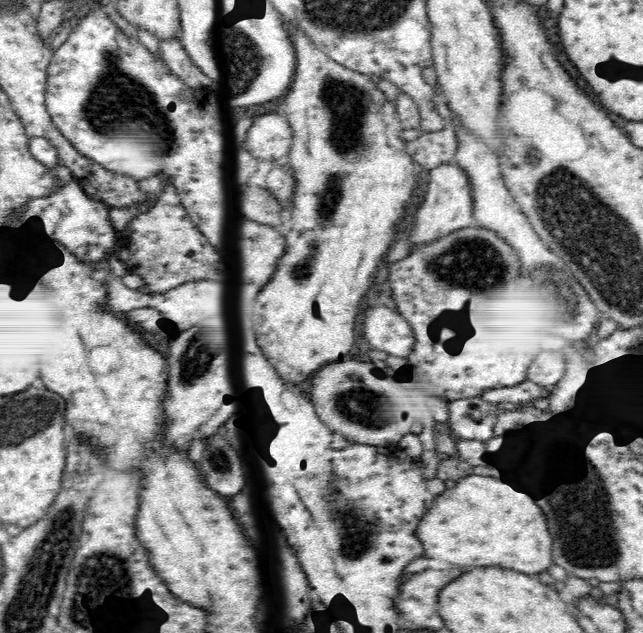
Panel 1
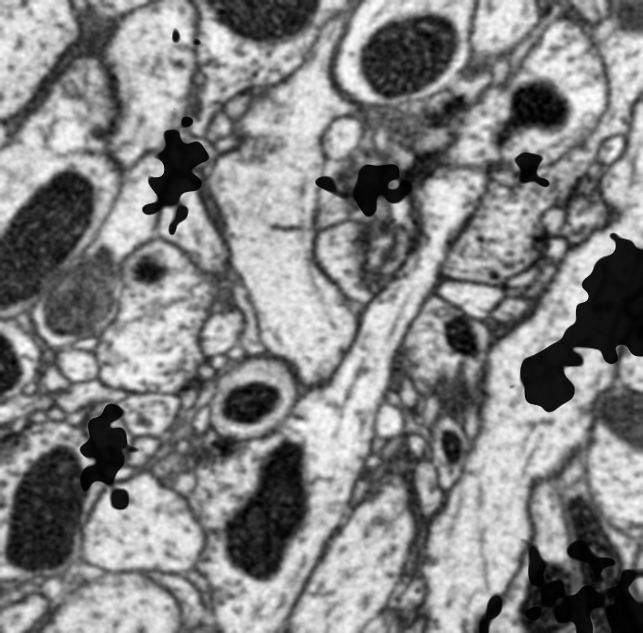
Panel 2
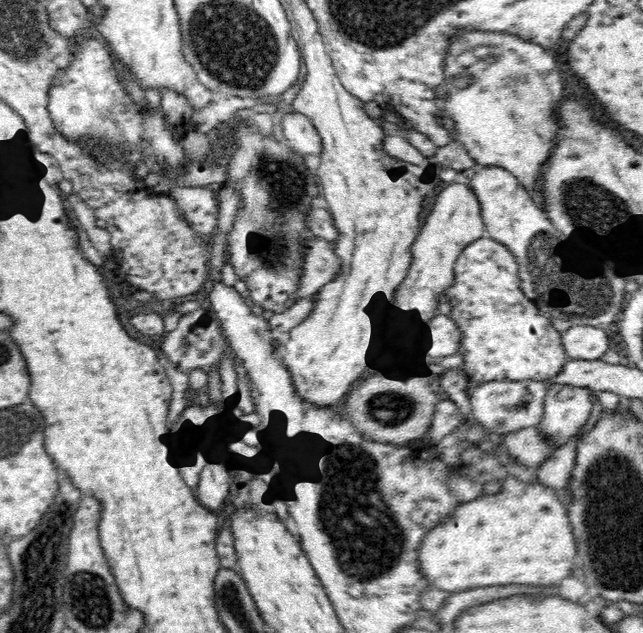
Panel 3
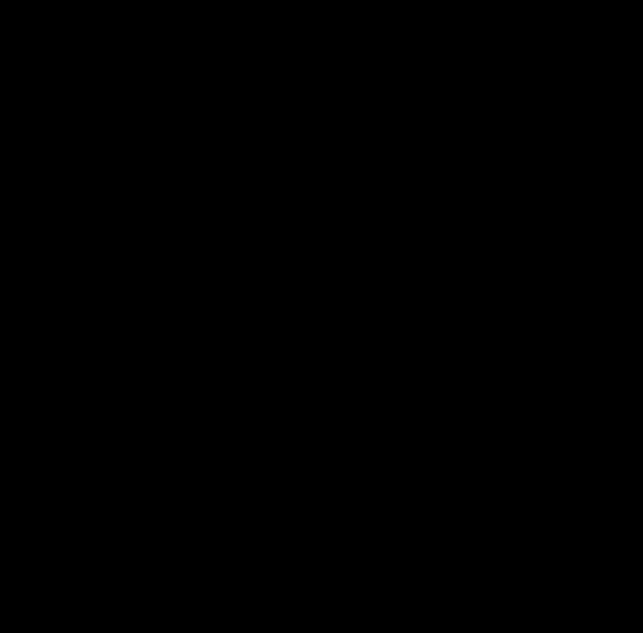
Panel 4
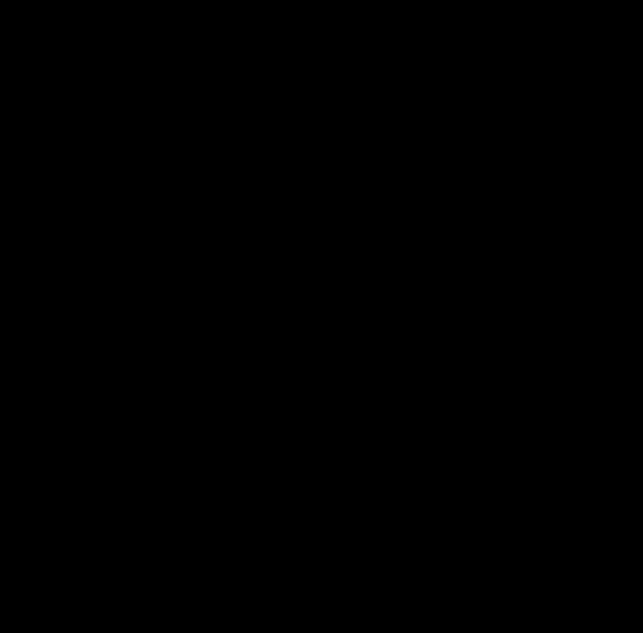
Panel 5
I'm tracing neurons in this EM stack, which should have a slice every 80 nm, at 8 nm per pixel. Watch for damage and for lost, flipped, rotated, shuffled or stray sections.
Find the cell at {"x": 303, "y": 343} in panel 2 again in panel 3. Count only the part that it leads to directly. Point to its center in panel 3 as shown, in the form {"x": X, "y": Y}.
{"x": 374, "y": 195}

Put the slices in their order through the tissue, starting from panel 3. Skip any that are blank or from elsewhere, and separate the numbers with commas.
3, 2, 1

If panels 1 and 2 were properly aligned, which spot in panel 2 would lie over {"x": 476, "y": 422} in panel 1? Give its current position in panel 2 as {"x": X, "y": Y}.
{"x": 149, "y": 417}

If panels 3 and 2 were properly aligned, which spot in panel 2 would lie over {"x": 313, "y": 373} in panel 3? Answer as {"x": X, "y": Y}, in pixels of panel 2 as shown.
{"x": 323, "y": 363}

